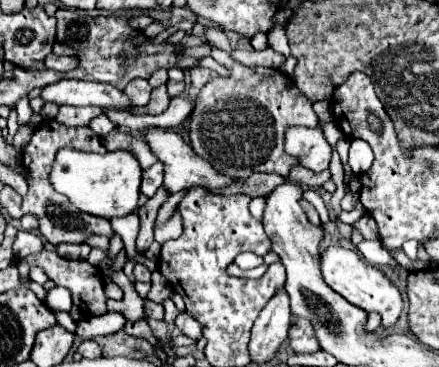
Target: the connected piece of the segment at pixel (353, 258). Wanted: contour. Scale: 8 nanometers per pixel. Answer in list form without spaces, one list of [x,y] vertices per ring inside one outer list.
[[[328,246],[322,254],[320,254],[320,270],[322,270],[322,278],[324,282],[338,292],[340,296],[344,296],[350,304],[360,306],[366,312],[378,312],[382,316],[382,326],[392,326],[400,312],[402,312],[402,296],[398,292],[398,288],[384,276],[382,270],[366,264],[364,260],[358,258],[358,254],[354,250],[342,248],[342,246]]]

